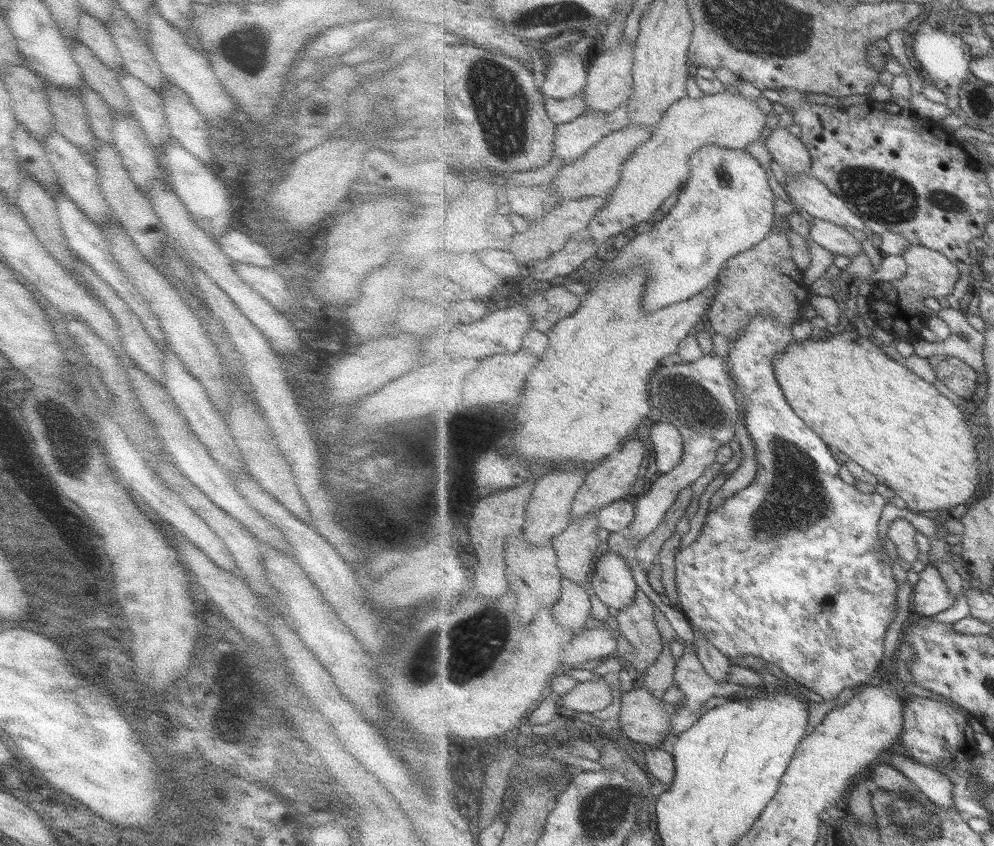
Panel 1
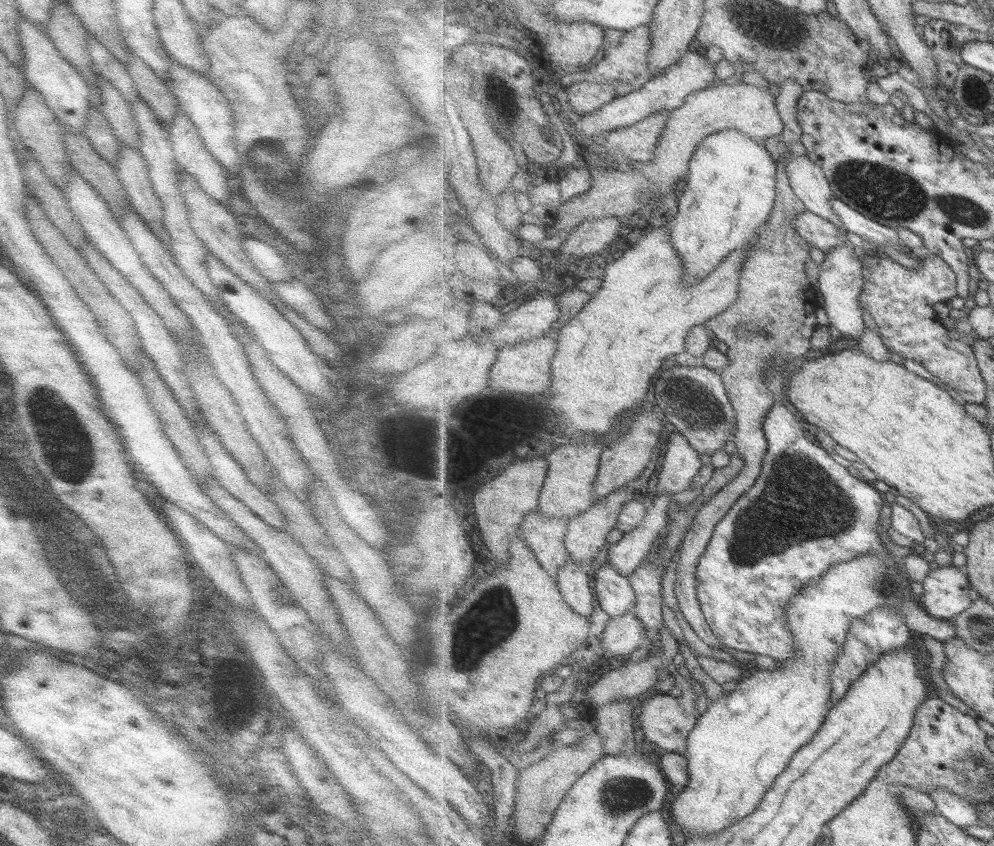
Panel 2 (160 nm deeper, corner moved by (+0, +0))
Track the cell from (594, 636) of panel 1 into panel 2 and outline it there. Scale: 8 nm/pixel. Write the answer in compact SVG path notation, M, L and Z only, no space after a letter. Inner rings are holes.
M635 610L609 618L601 638L605 659L625 659L648 642L647 636L647 629Z

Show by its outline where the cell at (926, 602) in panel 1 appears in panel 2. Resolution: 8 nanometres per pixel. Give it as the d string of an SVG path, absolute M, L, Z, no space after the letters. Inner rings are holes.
M939 566L928 573L922 584L921 608L941 620L954 619L974 604L976 595L963 568Z

